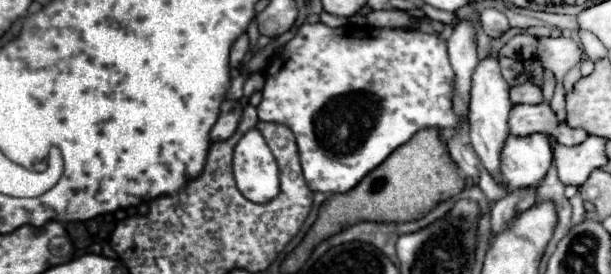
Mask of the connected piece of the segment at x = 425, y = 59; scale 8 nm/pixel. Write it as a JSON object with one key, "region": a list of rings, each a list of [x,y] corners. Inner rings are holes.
{"region":[[[304,22],[300,26],[298,34],[286,44],[286,48],[278,54],[278,58],[274,58],[274,62],[276,62],[276,66],[268,66],[268,70],[266,70],[266,86],[262,90],[264,98],[258,106],[258,118],[262,122],[286,124],[296,134],[296,143],[298,150],[300,150],[304,178],[306,178],[306,184],[314,192],[348,192],[348,190],[352,190],[368,172],[374,170],[378,164],[382,164],[398,146],[408,142],[422,128],[438,126],[438,128],[460,130],[460,126],[462,126],[462,118],[458,114],[454,114],[454,108],[452,108],[454,70],[452,70],[450,60],[448,60],[446,42],[442,38],[438,38],[436,34],[424,34],[420,30],[404,30],[404,28],[366,28],[366,30],[356,32],[356,34],[346,34],[346,30],[330,28],[322,22],[318,22],[318,24]]]}

